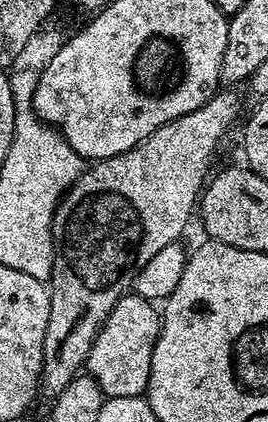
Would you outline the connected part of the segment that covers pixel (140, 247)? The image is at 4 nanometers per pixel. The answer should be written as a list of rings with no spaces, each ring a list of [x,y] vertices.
[[[224,90],[214,92],[213,97],[208,102],[199,106],[199,110],[191,110],[191,114],[183,114],[183,118],[175,118],[171,122],[159,126],[159,130],[155,130],[155,134],[151,134],[143,143],[136,144],[131,150],[106,160],[90,163],[82,171],[80,178],[73,183],[73,187],[61,197],[61,202],[57,205],[57,213],[53,216],[53,274],[47,281],[49,301],[51,302],[51,318],[47,322],[47,334],[43,342],[43,366],[41,367],[41,388],[44,395],[46,392],[49,398],[58,396],[86,367],[89,351],[99,334],[99,330],[105,324],[105,320],[111,314],[113,307],[120,302],[122,296],[132,289],[133,277],[139,274],[139,270],[143,270],[143,266],[147,266],[147,262],[151,262],[151,258],[155,258],[155,254],[159,254],[159,250],[176,245],[180,241],[177,239],[184,234],[189,219],[192,216],[194,219],[199,197],[207,183],[207,177],[210,175],[209,167],[213,164],[213,155],[216,154],[221,139],[228,134],[229,127],[236,122],[237,111],[241,108],[240,98],[233,93],[236,91],[225,91],[229,92],[224,92]]]

